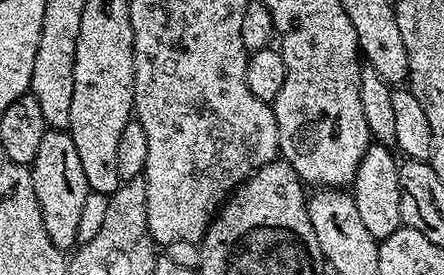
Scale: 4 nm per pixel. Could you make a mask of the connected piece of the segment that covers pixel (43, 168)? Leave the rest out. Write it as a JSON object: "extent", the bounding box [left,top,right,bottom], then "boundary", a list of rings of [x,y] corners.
{"extent":[30,129,90,252],"boundary":[[[45,129],[38,156],[34,156],[30,167],[34,180],[34,192],[42,208],[42,220],[46,224],[46,236],[61,252],[68,252],[77,245],[78,224],[82,217],[82,208],[90,187],[82,160],[78,160],[78,148],[67,130]]]}

